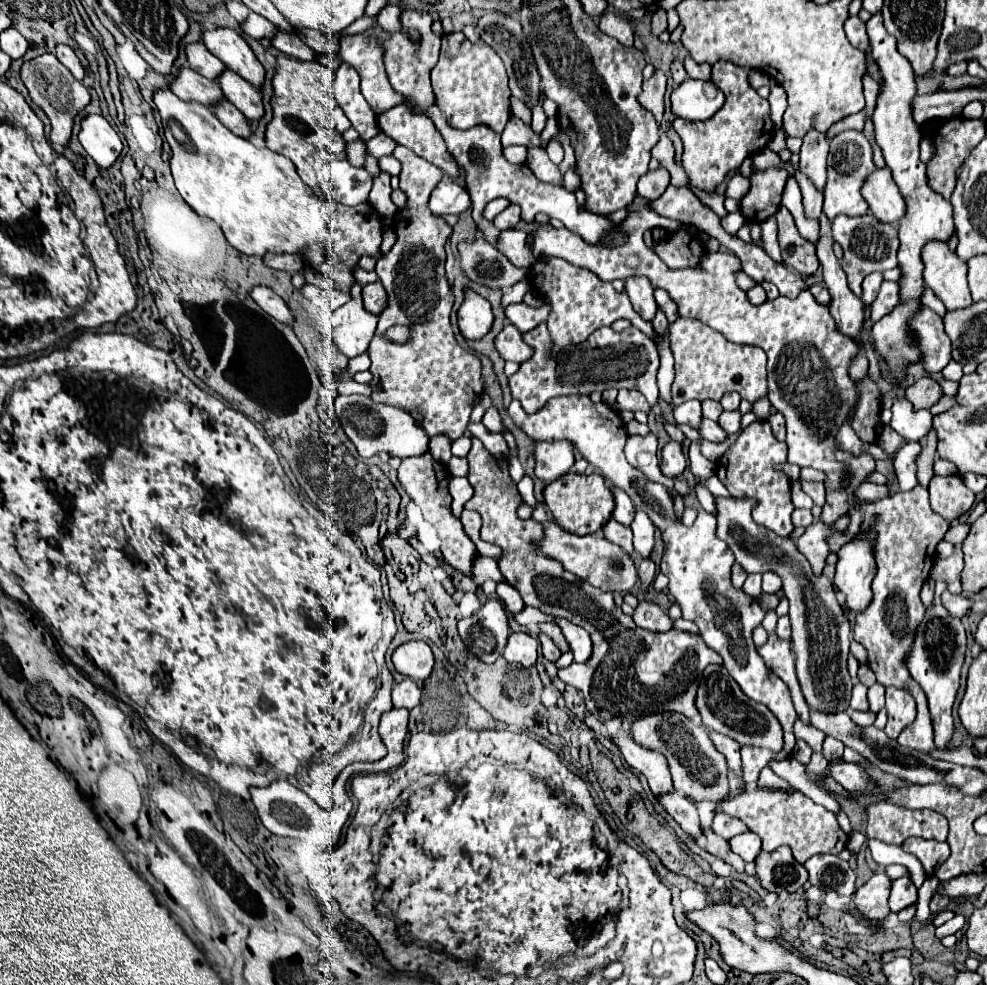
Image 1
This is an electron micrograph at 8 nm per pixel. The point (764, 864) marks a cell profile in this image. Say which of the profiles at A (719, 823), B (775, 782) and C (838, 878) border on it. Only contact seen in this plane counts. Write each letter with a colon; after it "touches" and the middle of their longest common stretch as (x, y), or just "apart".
A: apart
B: apart
C: touches (807, 871)

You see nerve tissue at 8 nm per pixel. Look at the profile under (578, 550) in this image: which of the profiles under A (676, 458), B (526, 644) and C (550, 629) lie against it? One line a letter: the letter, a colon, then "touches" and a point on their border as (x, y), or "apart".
A: apart
B: apart
C: apart

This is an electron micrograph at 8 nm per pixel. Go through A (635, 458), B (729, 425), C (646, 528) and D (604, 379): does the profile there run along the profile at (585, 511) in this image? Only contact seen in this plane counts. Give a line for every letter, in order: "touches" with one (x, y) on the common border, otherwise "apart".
A: apart
B: apart
C: apart
D: apart

